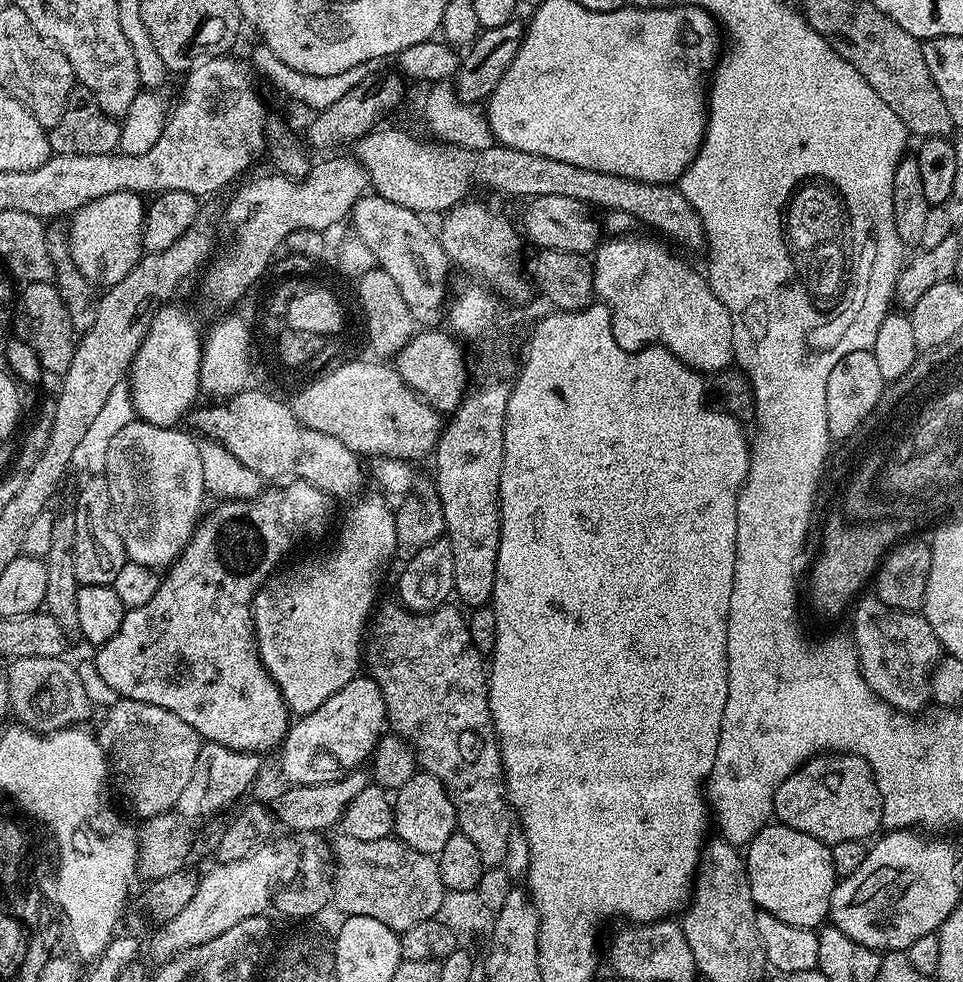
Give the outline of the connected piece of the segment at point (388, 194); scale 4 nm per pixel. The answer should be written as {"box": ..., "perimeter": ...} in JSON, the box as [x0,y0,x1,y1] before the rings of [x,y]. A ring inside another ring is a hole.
{"box":[355,127,705,248],"perimeter":[[[377,127],[365,136],[355,141],[355,159],[364,167],[368,175],[369,185],[374,189],[375,195],[386,198],[390,202],[398,202],[398,206],[406,206],[406,210],[414,210],[421,214],[437,212],[443,214],[455,204],[467,201],[472,188],[493,188],[496,192],[505,192],[508,196],[549,196],[558,194],[558,198],[574,198],[578,202],[587,204],[593,209],[602,208],[605,213],[621,211],[630,215],[633,221],[642,220],[650,224],[661,237],[673,236],[684,248],[705,247],[704,227],[702,218],[690,206],[690,202],[680,193],[679,187],[670,184],[651,184],[634,178],[622,178],[622,174],[602,174],[602,170],[582,170],[582,166],[570,166],[568,162],[558,162],[554,158],[542,158],[542,154],[526,154],[513,148],[493,146],[486,150],[470,150],[459,148],[456,144],[432,142],[427,144],[400,128]]]}

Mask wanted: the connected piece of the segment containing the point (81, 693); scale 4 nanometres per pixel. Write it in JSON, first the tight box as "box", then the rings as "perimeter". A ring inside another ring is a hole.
{"box":[7,656,92,732],"perimeter":[[[23,656],[12,660],[7,665],[8,673],[8,707],[11,715],[25,728],[38,732],[54,732],[57,728],[70,728],[85,723],[84,719],[92,712],[92,700],[88,697],[88,688],[84,685],[82,677],[76,673],[72,664],[67,664],[67,659],[55,656],[54,658],[38,658],[37,656]]]}

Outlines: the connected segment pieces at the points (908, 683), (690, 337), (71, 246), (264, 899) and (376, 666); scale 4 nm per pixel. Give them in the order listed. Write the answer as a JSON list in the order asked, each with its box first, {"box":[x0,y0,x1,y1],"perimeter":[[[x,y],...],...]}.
[{"box":[850,594,942,714],"perimeter":[[[875,594],[861,595],[855,601],[851,616],[850,635],[856,645],[856,652],[860,655],[860,669],[870,690],[874,690],[879,700],[885,700],[897,712],[916,714],[924,710],[924,707],[930,704],[932,670],[942,658],[942,649],[934,630],[930,630],[930,622],[926,622],[926,618],[920,612],[903,612],[886,606],[886,602],[879,600]]]},{"box":[592,236,733,374],"perimeter":[[[644,236],[608,238],[597,247],[592,260],[594,293],[599,303],[605,304],[612,316],[612,333],[616,345],[627,352],[639,352],[641,348],[659,346],[674,354],[688,368],[701,374],[725,371],[733,363],[732,319],[714,294],[707,279],[700,276],[688,264],[683,264],[672,252],[667,252],[661,241],[647,240]]]},{"box":[67,192,146,286],"perimeter":[[[114,192],[84,204],[71,213],[72,225],[67,225],[68,249],[74,266],[86,274],[89,282],[97,286],[111,286],[122,282],[130,270],[145,255],[144,214],[146,200],[138,192]]]},{"box":[152,840,300,962],"perimeter":[[[278,840],[263,844],[258,850],[246,854],[246,858],[238,858],[238,862],[213,863],[213,868],[200,876],[194,896],[186,907],[174,914],[170,922],[155,929],[152,956],[156,962],[173,960],[178,954],[230,930],[230,926],[238,926],[238,922],[246,918],[267,913],[278,885],[295,876],[296,865],[300,862],[297,845]]]},{"box":[362,603,514,868],"perimeter":[[[399,603],[388,604],[384,609],[377,611],[371,617],[370,627],[366,632],[366,643],[362,648],[362,660],[366,665],[367,675],[382,690],[382,698],[386,702],[388,711],[387,723],[395,735],[400,736],[416,752],[416,763],[423,771],[428,772],[447,790],[449,798],[454,802],[456,811],[456,826],[459,835],[470,838],[474,847],[478,850],[478,858],[482,858],[485,868],[494,868],[505,863],[508,856],[508,843],[512,840],[512,828],[514,832],[514,816],[510,811],[508,797],[504,791],[504,770],[500,767],[500,746],[496,739],[496,728],[492,724],[492,711],[488,708],[488,681],[486,679],[486,660],[480,655],[480,651],[470,642],[470,630],[465,613],[459,607],[441,606],[433,612],[410,612]]]}]

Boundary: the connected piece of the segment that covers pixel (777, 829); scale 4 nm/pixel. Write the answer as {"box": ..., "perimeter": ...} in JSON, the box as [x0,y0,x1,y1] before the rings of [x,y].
{"box":[746,822,838,930],"perimeter":[[[769,822],[746,846],[746,863],[750,894],[759,911],[774,914],[790,926],[813,930],[819,929],[829,919],[830,898],[838,883],[829,845],[810,834],[802,834],[802,830],[794,830],[779,822]]]}

